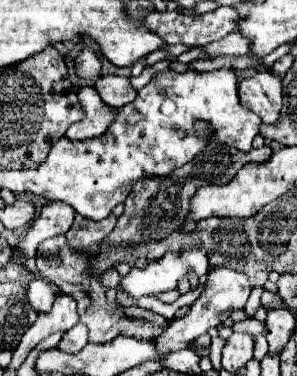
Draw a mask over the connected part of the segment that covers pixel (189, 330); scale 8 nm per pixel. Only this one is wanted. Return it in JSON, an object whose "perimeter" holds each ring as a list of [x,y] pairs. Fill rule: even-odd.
{"perimeter":[[[227,267],[211,269],[209,281],[207,281],[207,287],[205,287],[203,295],[191,305],[191,311],[185,317],[175,319],[175,323],[171,323],[169,329],[161,337],[155,339],[155,347],[159,349],[159,353],[163,353],[163,357],[167,353],[181,351],[181,349],[189,347],[195,339],[205,335],[211,327],[219,327],[233,311],[243,309],[247,299],[249,299],[249,293],[251,293],[251,285],[249,285],[249,279],[243,277],[243,273],[227,269]]]}

